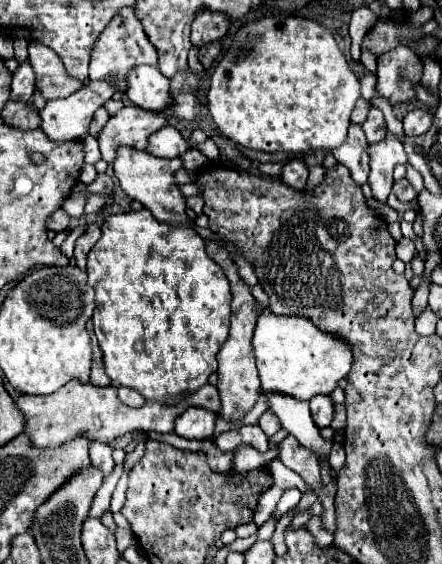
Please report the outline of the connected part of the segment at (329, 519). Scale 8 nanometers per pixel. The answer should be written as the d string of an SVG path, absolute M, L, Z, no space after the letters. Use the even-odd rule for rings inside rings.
M290 435L278 445L278 451L280 451L280 455L278 455L280 461L286 467L290 467L292 471L296 471L308 483L308 487L316 493L320 505L324 507L324 511L322 511L322 527L332 529L332 535L334 535L336 533L334 495L330 495L328 489L322 485L318 459L308 449L302 449L302 445L298 445L298 439L290 437Z

